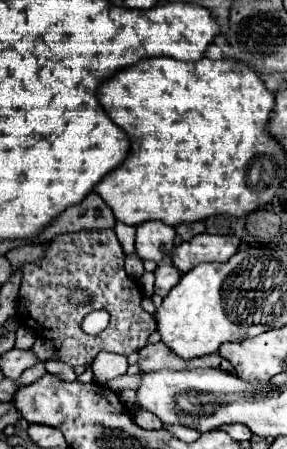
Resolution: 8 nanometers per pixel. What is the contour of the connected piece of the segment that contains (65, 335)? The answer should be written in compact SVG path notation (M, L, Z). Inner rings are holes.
M91 229L91 231L77 231L77 233L63 233L63 235L57 235L51 239L49 247L47 247L47 255L45 259L39 263L39 265L31 265L31 263L25 263L21 265L21 291L19 291L19 311L27 311L27 315L37 323L37 325L31 325L39 335L51 339L57 347L57 353L59 353L59 359L65 361L67 365L71 367L77 367L77 365L89 365L97 353L101 351L111 351L111 353L121 353L121 355L131 355L133 351L141 349L147 345L147 337L155 331L155 319L153 315L145 313L143 307L141 307L141 299L143 299L143 293L139 289L139 285L135 281L129 279L129 275L125 273L123 269L123 249L115 237L115 231L113 229ZM71 289L87 289L91 295L93 295L93 301L87 303L87 305L81 305L81 307L75 307L67 301ZM95 309L105 309L109 315L111 315L111 323L109 327L99 333L99 335L87 335L81 331L79 323L81 319L95 311ZM41 327L53 331L53 333L41 333Z

